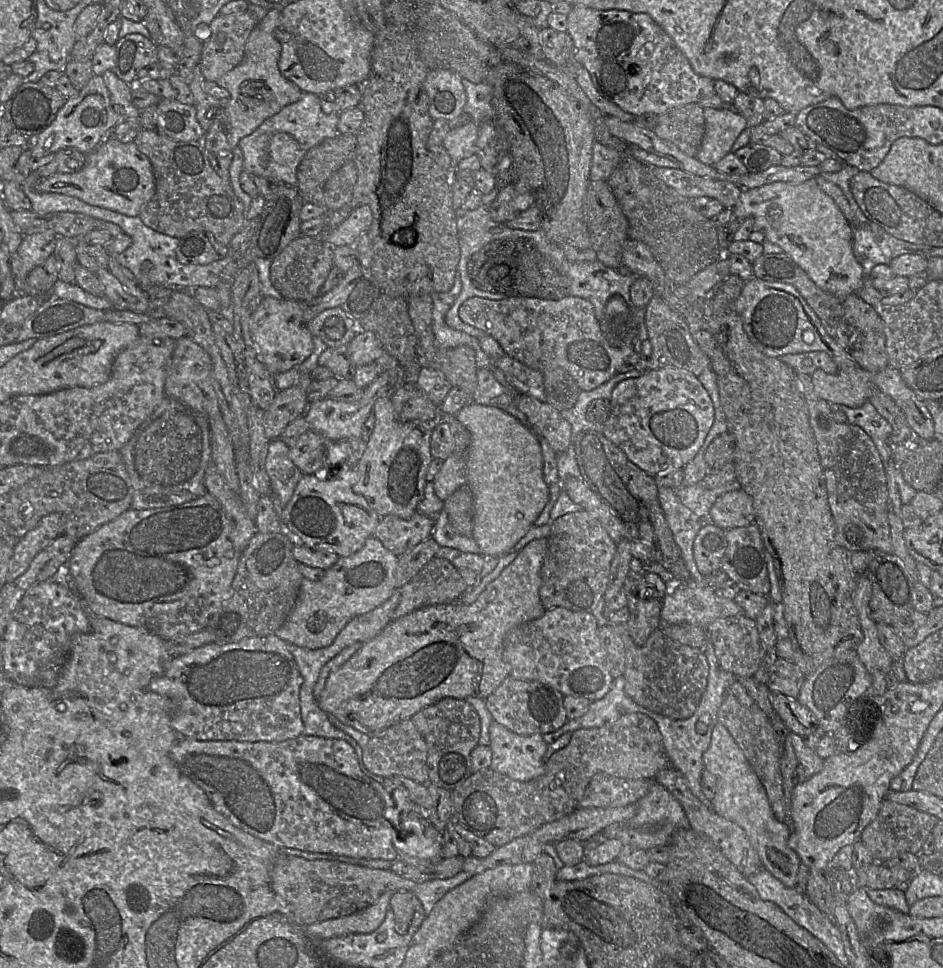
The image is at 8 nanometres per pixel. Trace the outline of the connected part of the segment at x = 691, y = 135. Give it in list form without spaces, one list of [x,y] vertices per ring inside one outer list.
[[[689,103],[670,109],[658,115],[652,131],[688,156],[695,157],[705,133],[703,108],[697,103]]]

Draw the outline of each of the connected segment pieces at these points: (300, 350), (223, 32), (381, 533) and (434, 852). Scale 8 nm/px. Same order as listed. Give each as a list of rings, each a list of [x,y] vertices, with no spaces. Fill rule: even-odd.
[[[263,297],[252,314],[250,333],[258,350],[258,358],[271,376],[297,368],[313,352],[313,336],[303,320],[302,303],[296,300]]]
[[[249,13],[218,15],[202,43],[199,65],[206,81],[217,81],[241,63],[247,40],[258,24]]]
[[[417,512],[410,519],[387,515],[381,518],[373,537],[399,557],[430,538],[434,523],[431,518]]]
[[[412,814],[409,816],[410,819],[407,822],[407,830],[401,828],[400,823],[400,830],[396,830],[396,839],[395,839],[395,848],[400,852],[414,857],[427,857],[428,860],[431,861],[438,861],[441,852],[442,846],[442,838],[443,835],[439,832],[429,820],[421,816],[420,814]]]

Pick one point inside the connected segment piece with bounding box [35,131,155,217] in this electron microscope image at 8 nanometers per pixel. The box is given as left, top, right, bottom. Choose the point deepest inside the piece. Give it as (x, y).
(116, 176)

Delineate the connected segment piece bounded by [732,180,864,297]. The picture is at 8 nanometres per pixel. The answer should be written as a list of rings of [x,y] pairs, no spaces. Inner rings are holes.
[[[815,180],[800,184],[773,182],[757,188],[743,189],[732,211],[734,217],[742,221],[752,218],[753,230],[763,232],[768,241],[781,247],[822,290],[837,297],[845,297],[857,294],[863,286],[863,268],[853,254],[852,228],[834,200],[818,187]]]

